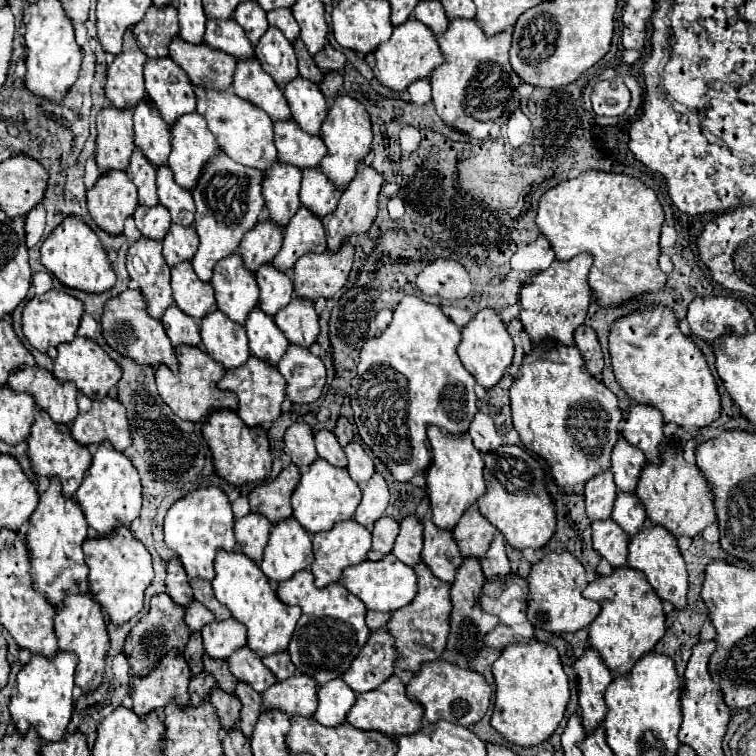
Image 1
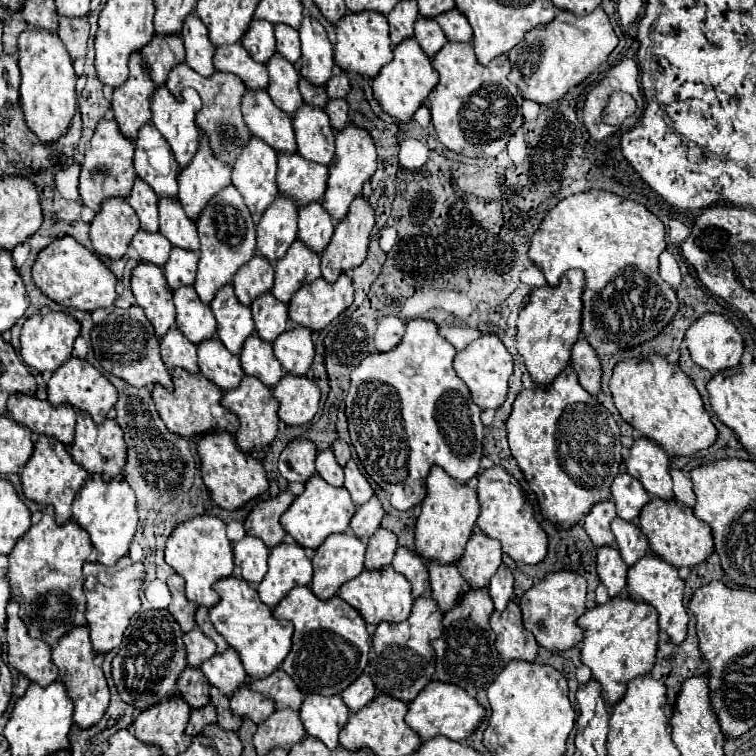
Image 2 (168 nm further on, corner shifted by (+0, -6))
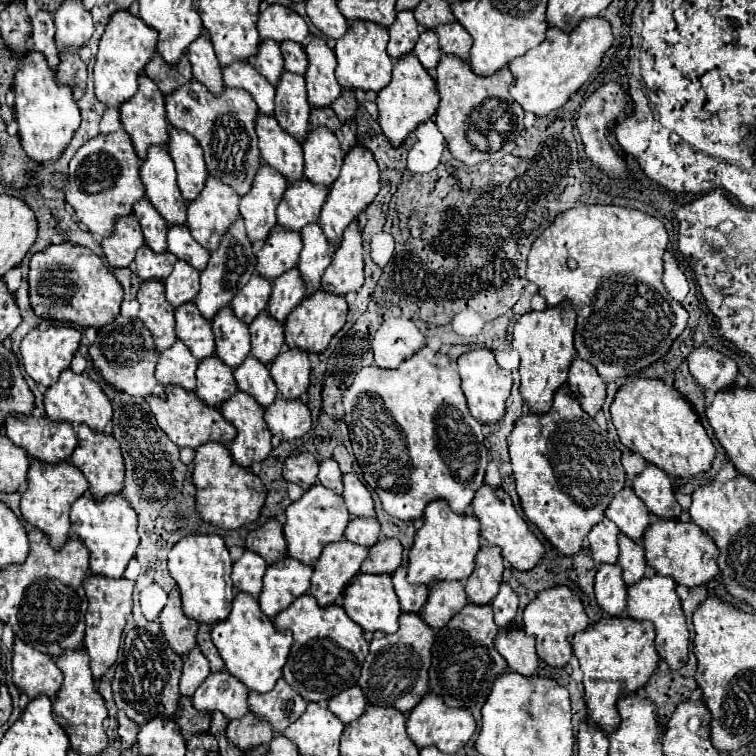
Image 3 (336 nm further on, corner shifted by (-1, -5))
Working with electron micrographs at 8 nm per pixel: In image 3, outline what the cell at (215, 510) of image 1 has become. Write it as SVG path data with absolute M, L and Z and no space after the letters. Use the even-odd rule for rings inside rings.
M190 534L178 540L168 552L170 576L176 580L182 594L182 610L186 616L214 624L230 614L234 586L232 586L232 560L230 552L218 534Z

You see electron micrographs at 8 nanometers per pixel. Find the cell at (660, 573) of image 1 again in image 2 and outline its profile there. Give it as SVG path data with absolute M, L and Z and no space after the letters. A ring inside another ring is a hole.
M645 555L627 573L627 593L633 601L649 603L659 613L659 629L669 637L673 645L681 645L687 637L687 611L683 607L683 581L677 575L677 567L657 559L655 555Z

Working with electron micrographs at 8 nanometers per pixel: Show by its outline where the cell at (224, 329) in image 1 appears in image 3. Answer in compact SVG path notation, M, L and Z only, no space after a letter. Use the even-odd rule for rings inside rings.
M216 354L198 364L196 378L198 378L196 394L210 406L220 406L220 402L238 392L232 368L226 366Z

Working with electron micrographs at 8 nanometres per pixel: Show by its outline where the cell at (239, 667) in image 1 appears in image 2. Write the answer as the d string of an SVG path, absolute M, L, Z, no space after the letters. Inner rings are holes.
M241 687L231 697L231 713L241 719L251 719L255 725L263 723L275 711L275 703L261 693L253 693L249 687Z

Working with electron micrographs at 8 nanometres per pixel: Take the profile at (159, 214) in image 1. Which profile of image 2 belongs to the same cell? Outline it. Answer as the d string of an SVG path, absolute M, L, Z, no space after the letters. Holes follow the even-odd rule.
M143 229L137 231L131 245L137 249L139 261L153 263L153 265L159 265L159 267L165 265L165 261L169 259L169 253L171 253L171 243L163 235L147 233Z

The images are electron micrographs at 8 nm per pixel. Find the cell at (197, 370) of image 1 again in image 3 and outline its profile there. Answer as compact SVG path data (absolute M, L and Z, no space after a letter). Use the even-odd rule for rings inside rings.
M176 384L166 386L166 398L154 396L154 400L148 400L148 404L150 404L150 410L154 412L154 416L158 420L158 426L180 448L190 446L196 450L200 444L206 444L206 442L228 444L236 436L236 428L220 414L220 410L216 406L208 406L206 402L202 402L198 398L198 394L188 392L182 386L176 386Z

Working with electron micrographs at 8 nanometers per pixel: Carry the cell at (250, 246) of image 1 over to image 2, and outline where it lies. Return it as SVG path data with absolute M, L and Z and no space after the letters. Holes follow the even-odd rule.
M255 255L245 267L239 269L239 273L233 279L235 295L243 305L251 305L253 299L263 295L265 291L271 291L273 287L273 265L263 259L261 255Z

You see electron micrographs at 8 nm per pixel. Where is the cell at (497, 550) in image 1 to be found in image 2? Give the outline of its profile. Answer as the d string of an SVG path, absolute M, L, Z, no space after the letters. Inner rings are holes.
M501 565L495 573L495 577L491 579L489 595L495 603L495 611L503 611L507 607L507 603L511 601L511 597L513 597L513 575L505 565Z

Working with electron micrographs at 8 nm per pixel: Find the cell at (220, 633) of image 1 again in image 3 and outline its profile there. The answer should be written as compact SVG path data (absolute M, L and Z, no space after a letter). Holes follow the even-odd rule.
M228 670L210 672L208 678L198 686L192 702L202 712L220 710L228 720L240 718L248 712L248 688L238 682Z

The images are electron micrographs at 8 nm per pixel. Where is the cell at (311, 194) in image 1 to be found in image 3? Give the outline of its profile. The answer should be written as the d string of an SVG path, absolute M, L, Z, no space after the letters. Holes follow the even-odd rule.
M310 224L300 230L302 234L302 252L300 252L300 262L298 268L302 272L302 278L306 282L306 292L312 294L316 290L316 284L320 282L324 270L328 268L332 260L332 246L328 238L324 236L320 224Z

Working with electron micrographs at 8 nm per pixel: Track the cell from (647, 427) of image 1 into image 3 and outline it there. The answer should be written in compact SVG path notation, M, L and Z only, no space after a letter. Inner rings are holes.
M646 464L646 468L632 482L634 492L644 500L648 510L660 518L678 518L680 504L674 498L674 488L670 476L654 464Z

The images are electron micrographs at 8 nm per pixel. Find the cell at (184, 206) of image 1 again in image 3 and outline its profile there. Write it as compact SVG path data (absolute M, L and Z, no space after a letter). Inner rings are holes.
M174 224L168 228L168 250L180 260L190 262L196 270L204 270L210 256L210 252L190 236L186 224Z

